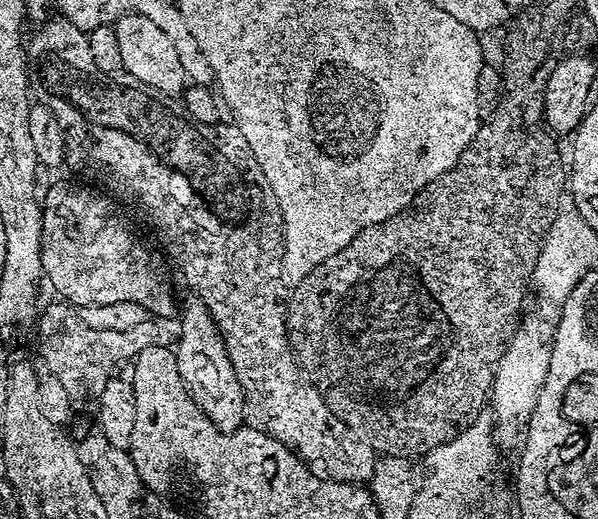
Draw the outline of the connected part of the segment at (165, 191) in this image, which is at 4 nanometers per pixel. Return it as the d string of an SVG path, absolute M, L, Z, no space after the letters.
M62 18L48 19L39 33L35 37L28 39L25 44L25 55L27 58L27 75L29 77L29 92L38 103L44 104L57 118L57 122L63 128L63 133L67 141L65 142L66 167L71 167L73 171L80 172L83 176L88 176L91 180L100 180L106 191L114 196L116 201L128 204L149 227L155 231L155 236L159 239L159 244L168 252L175 256L175 264L183 271L183 280L192 288L194 295L207 308L207 312L213 318L213 322L219 327L219 333L223 335L223 341L229 354L229 362L233 362L233 374L237 374L237 382L241 382L243 391L243 402L246 411L249 413L256 425L262 428L269 435L275 432L280 436L282 444L286 448L294 450L299 459L307 465L308 470L317 478L328 479L336 484L361 484L366 485L366 478L370 475L371 451L368 451L356 436L352 436L347 428L339 420L332 419L331 412L328 412L322 401L323 396L319 390L308 387L303 376L299 374L299 362L291 350L291 340L287 337L287 301L289 299L289 284L283 274L283 215L277 202L277 194L273 194L273 186L265 178L261 166L257 166L257 158L247 147L241 147L238 139L231 140L228 144L219 145L210 136L206 127L200 126L190 119L178 116L167 103L156 93L147 89L144 84L138 82L126 82L127 84L114 84L112 77L97 70L97 62L93 62L93 54L89 50L87 41L88 33L83 32L77 26L73 26L69 21Z

